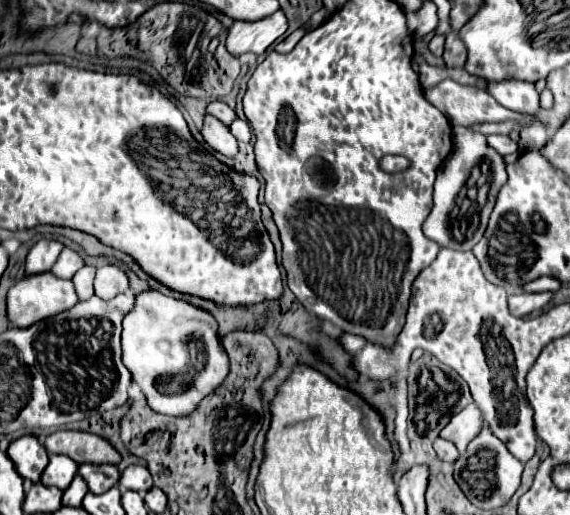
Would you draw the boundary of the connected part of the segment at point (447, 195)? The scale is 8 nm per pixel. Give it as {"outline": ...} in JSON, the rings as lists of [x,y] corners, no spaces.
{"outline":[[[457,126],[453,128],[453,152],[441,166],[435,180],[435,206],[423,224],[423,234],[449,250],[471,250],[487,228],[499,188],[507,182],[503,156],[497,154],[481,132]]]}

